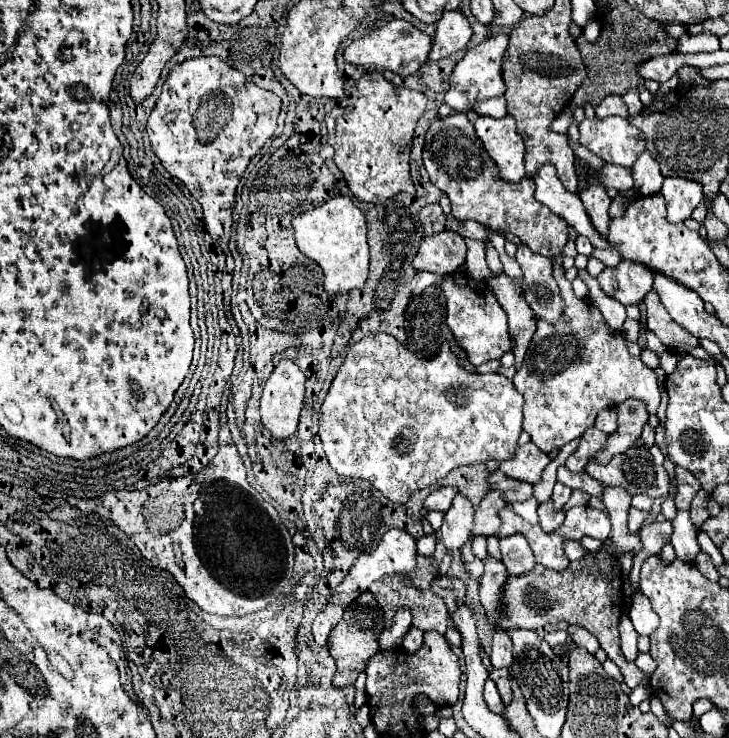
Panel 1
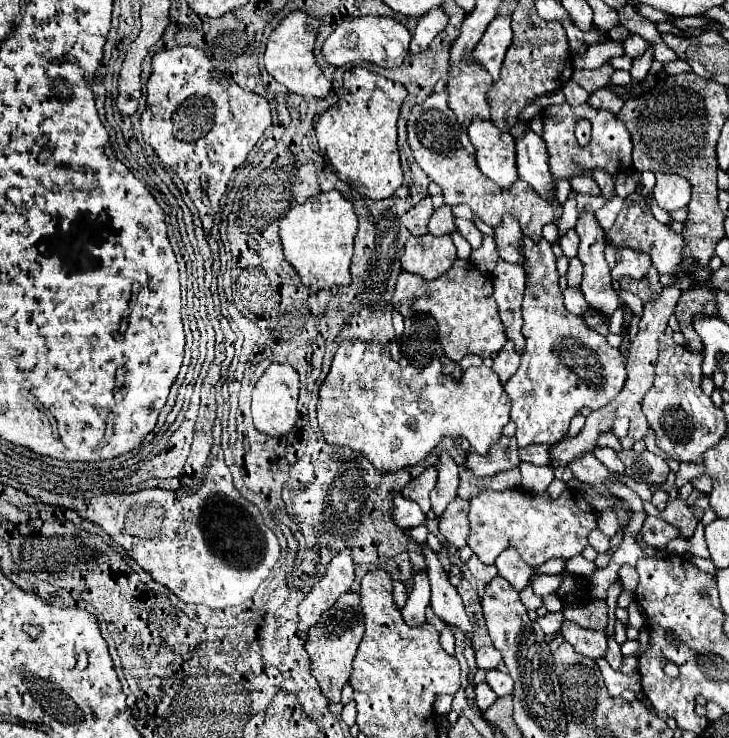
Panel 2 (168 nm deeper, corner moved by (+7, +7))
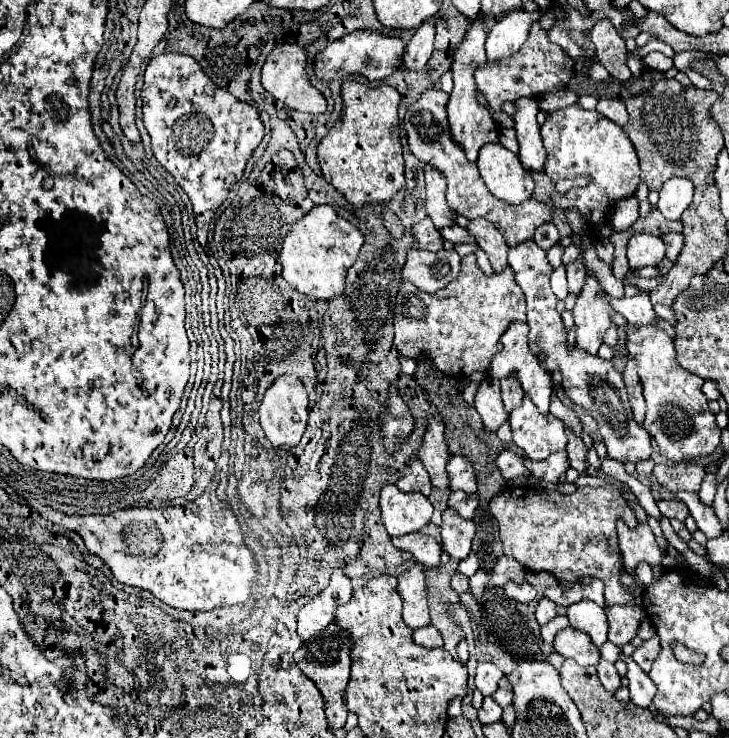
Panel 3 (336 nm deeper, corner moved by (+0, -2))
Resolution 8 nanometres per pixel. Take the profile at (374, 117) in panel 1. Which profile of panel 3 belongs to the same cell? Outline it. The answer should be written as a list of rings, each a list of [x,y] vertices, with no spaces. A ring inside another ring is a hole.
[[[345,81],[341,85],[341,99],[341,117],[317,147],[323,177],[355,207],[375,201],[389,201],[393,193],[405,185],[397,119],[399,93],[389,85],[367,87],[359,81]]]

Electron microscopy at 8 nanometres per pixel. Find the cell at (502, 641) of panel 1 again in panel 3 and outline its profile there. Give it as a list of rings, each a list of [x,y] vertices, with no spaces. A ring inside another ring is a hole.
[[[489,661],[479,663],[477,665],[477,675],[475,675],[475,687],[483,693],[483,695],[493,695],[499,687],[499,679],[503,677],[503,673]]]

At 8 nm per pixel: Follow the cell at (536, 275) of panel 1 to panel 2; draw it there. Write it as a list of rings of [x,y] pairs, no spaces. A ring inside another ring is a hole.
[[[504,216],[502,224],[496,228],[496,234],[494,234],[500,258],[504,260],[520,258],[518,264],[524,264],[526,260],[522,260],[522,252],[518,252],[518,248],[522,248],[522,236],[524,234],[518,220],[514,220],[514,216]]]

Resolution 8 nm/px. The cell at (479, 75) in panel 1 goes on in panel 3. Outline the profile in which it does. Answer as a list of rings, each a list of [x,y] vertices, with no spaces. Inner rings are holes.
[[[511,11],[503,19],[499,19],[487,35],[487,57],[489,61],[515,55],[521,45],[527,41],[529,27],[539,19],[539,13],[527,11]]]

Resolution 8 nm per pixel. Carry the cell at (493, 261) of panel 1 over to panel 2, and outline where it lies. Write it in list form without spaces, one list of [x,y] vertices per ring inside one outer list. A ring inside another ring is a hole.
[[[458,218],[458,220],[456,220],[456,228],[458,228],[458,232],[470,242],[470,246],[472,246],[474,250],[478,250],[478,248],[482,246],[482,238],[484,238],[484,234],[482,234],[472,222]]]

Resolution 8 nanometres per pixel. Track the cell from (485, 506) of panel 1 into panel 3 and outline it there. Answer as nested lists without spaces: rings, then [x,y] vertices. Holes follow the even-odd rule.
[[[455,509],[443,511],[441,523],[441,549],[451,559],[465,559],[471,553],[471,541],[475,535],[475,523],[459,517]]]

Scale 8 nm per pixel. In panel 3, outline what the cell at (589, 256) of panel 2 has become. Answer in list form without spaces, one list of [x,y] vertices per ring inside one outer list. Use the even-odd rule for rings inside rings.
[[[587,275],[583,293],[577,299],[573,309],[575,317],[575,347],[587,353],[597,355],[597,349],[603,343],[605,331],[611,327],[613,307],[599,297],[603,293],[595,277]]]

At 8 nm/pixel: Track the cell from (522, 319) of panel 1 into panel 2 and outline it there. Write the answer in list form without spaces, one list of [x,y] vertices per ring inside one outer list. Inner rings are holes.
[[[508,340],[506,346],[498,352],[498,356],[492,364],[492,370],[500,376],[500,382],[506,384],[506,380],[510,380],[510,376],[518,370],[518,364],[520,364],[520,354],[516,352],[514,344]]]

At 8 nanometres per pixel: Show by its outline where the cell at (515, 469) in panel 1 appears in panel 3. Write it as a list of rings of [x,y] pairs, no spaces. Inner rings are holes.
[[[453,455],[449,459],[447,473],[449,473],[449,489],[451,491],[465,491],[469,495],[473,495],[477,491],[475,471],[463,455]]]

